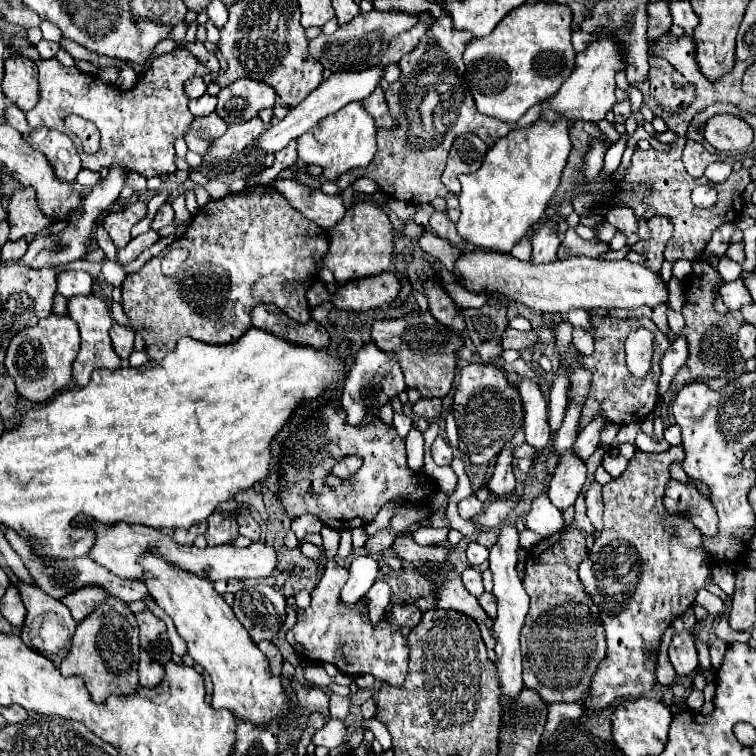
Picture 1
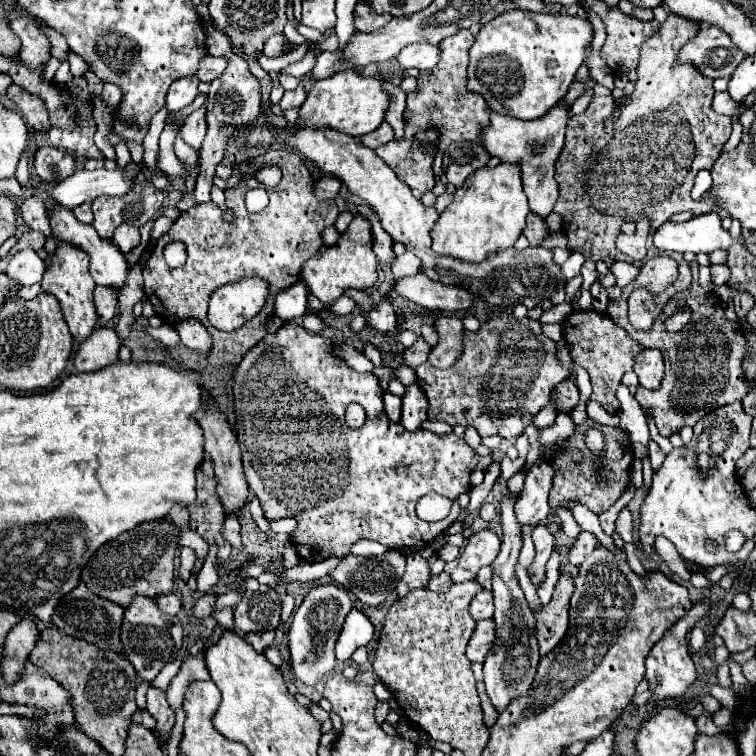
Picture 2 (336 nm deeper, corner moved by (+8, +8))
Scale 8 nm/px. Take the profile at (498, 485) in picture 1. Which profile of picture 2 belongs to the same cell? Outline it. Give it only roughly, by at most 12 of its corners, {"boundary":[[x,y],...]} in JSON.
{"boundary":[[481,530],[467,540],[459,568],[491,566],[501,540]]}

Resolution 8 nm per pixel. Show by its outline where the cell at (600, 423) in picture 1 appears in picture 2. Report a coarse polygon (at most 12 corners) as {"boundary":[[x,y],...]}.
{"boundary":[[539,460],[515,504],[517,522],[537,526],[549,514],[553,468]]}

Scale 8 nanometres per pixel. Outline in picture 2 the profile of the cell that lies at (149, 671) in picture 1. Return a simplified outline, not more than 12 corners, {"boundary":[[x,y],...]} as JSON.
{"boundary":[[147,692],[145,710],[157,720],[155,726],[161,750],[171,738],[175,712],[165,692]]}

